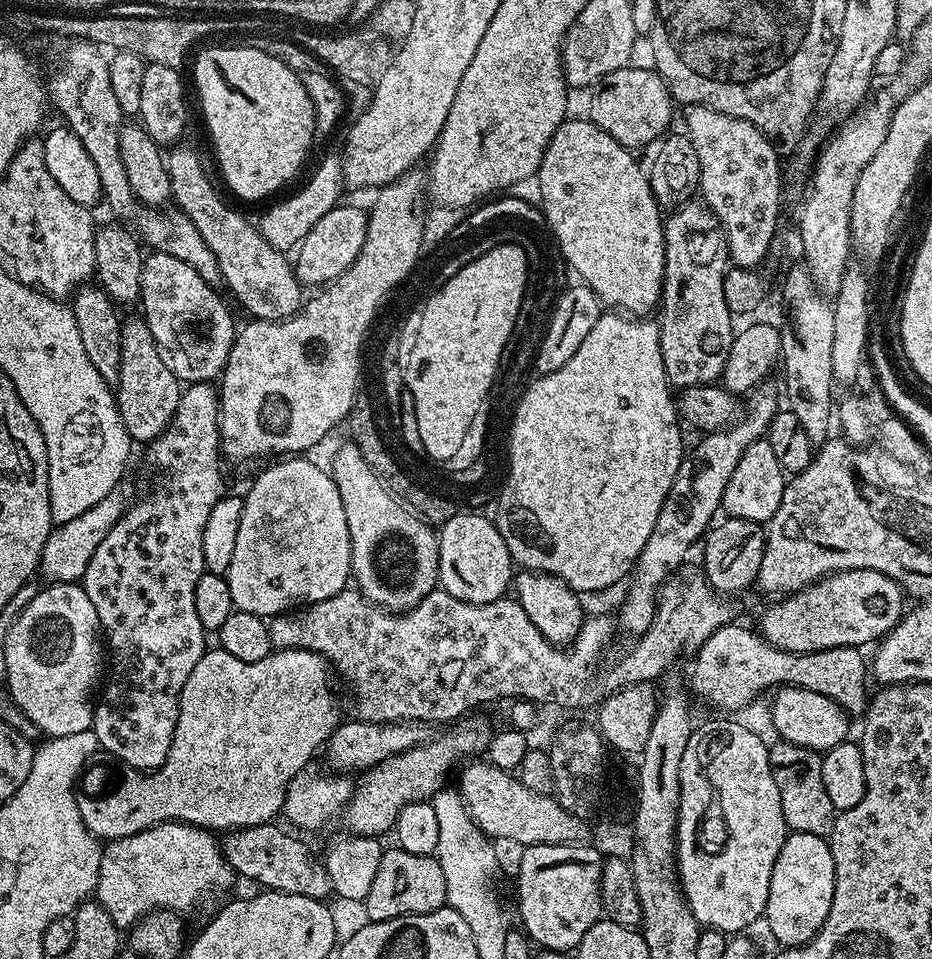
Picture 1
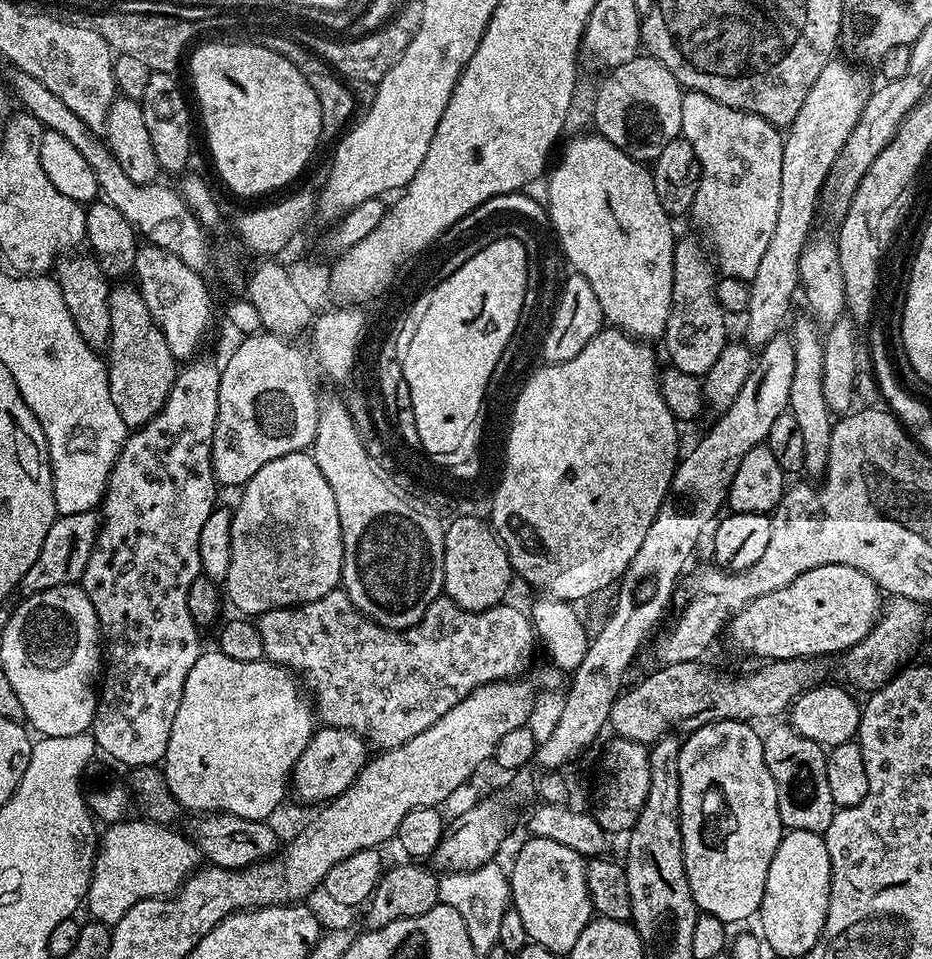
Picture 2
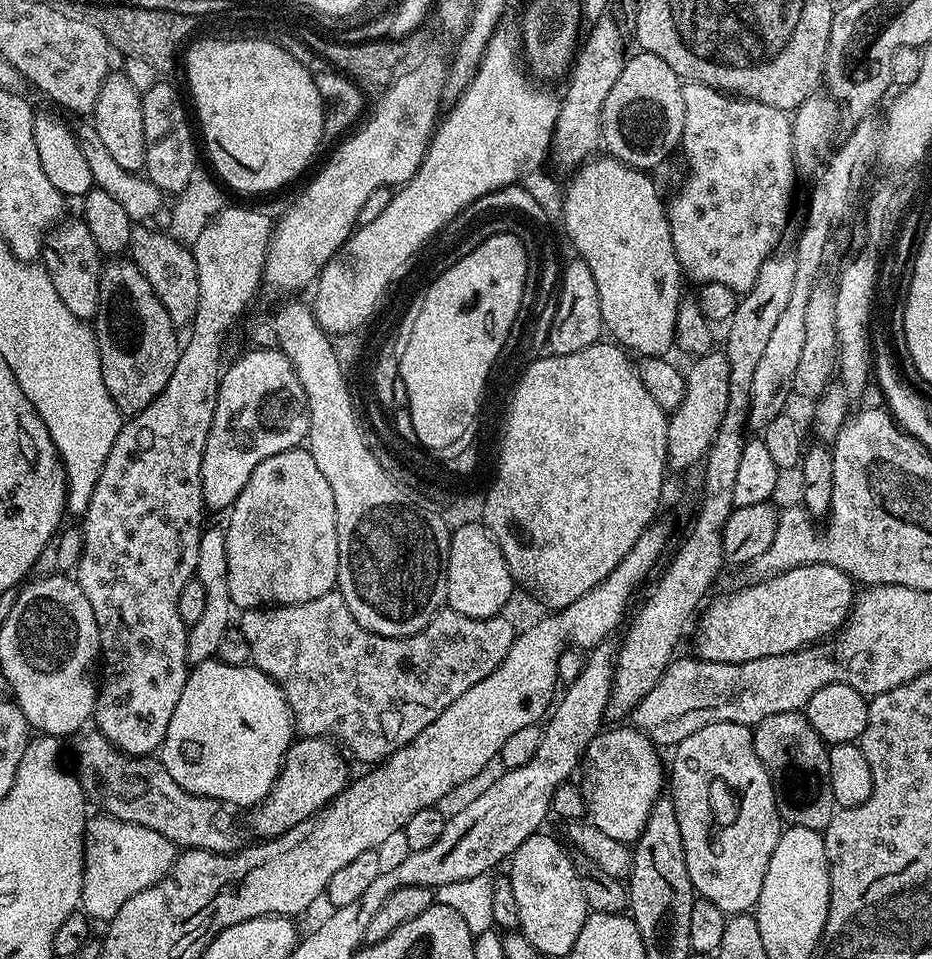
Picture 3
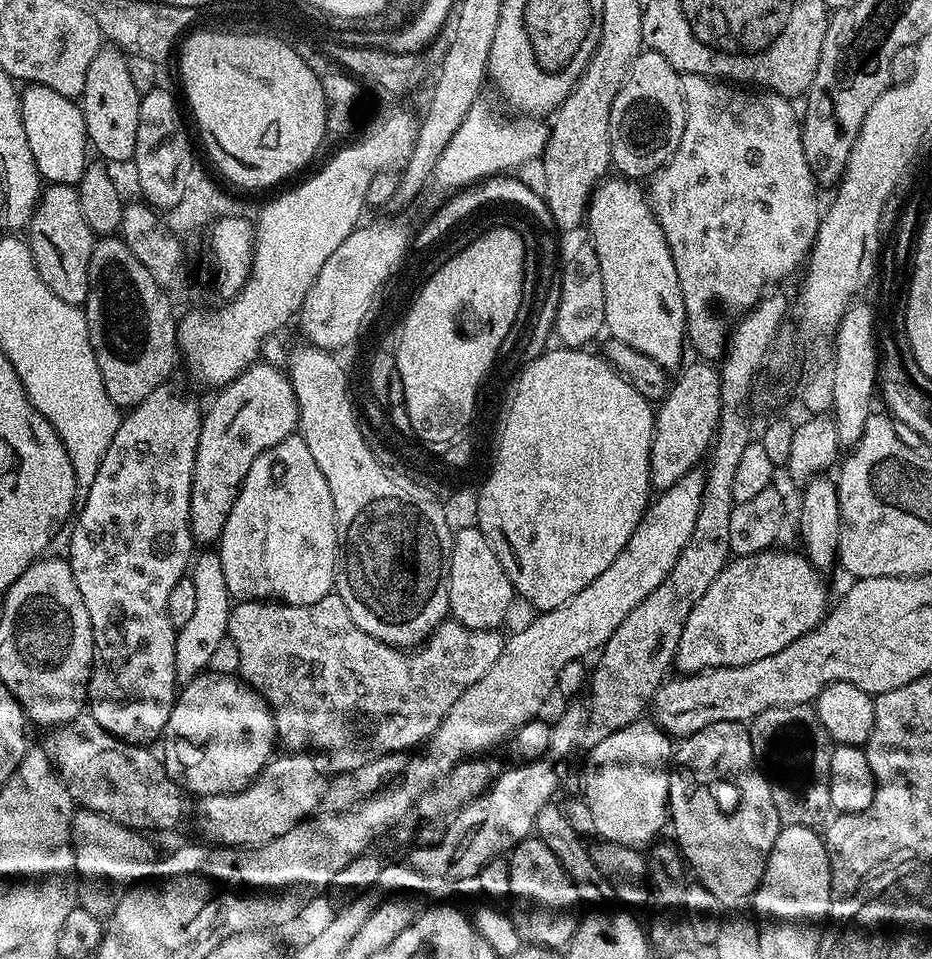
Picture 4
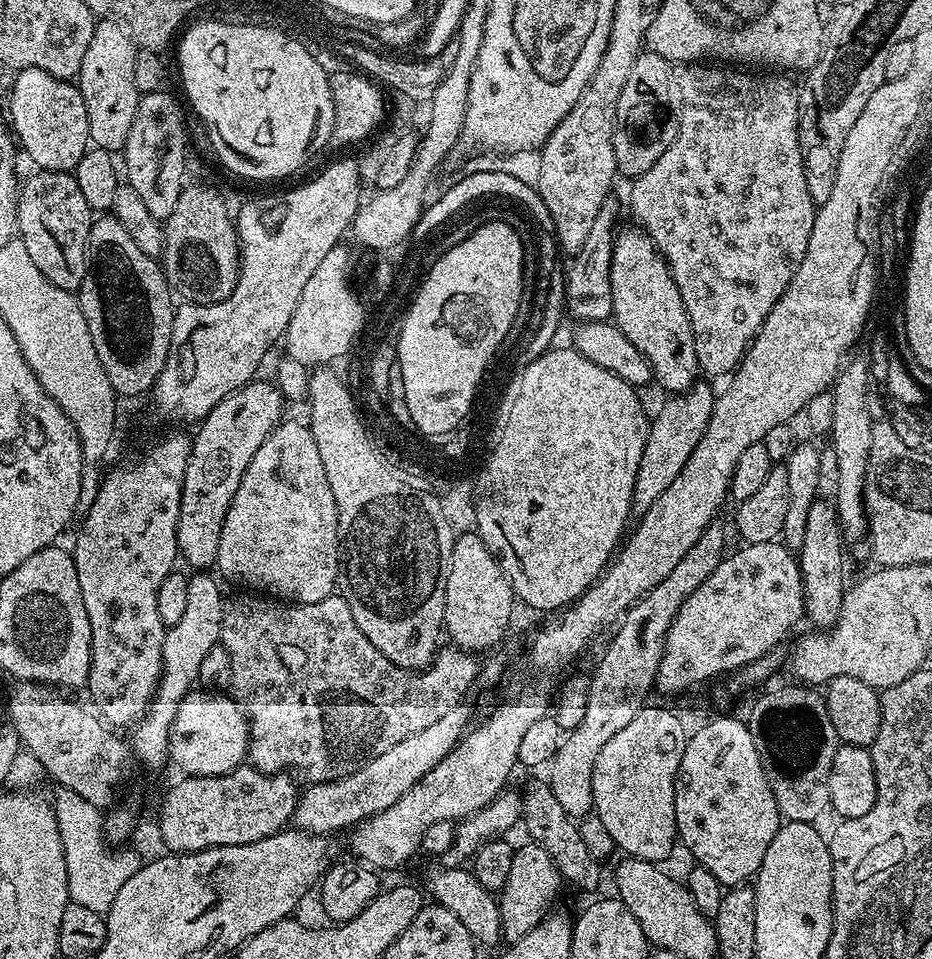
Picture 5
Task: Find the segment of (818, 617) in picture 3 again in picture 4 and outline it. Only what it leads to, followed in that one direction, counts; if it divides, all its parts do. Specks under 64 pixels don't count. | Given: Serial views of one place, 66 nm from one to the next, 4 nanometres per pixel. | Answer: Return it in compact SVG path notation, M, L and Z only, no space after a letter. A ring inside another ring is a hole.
M769 550L737 556L729 559L728 565L720 571L718 578L710 582L706 594L690 610L686 626L682 626L682 638L678 638L678 648L674 668L677 673L706 672L710 668L733 668L770 658L778 650L786 650L790 642L805 636L820 625L828 615L828 588L820 581L821 573L808 561L807 556L796 552L776 552Z

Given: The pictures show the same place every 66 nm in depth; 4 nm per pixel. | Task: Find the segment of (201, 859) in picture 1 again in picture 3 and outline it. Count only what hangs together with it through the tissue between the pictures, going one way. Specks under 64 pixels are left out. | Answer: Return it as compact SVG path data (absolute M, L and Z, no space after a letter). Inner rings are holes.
M107 814L92 816L84 828L84 885L80 908L93 921L107 922L134 894L154 886L172 868L178 849L158 830L122 822Z

